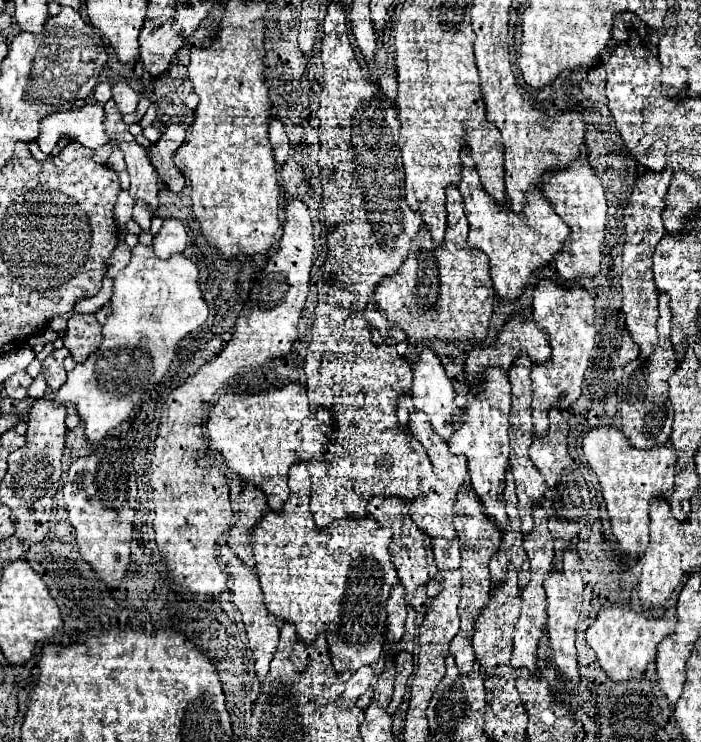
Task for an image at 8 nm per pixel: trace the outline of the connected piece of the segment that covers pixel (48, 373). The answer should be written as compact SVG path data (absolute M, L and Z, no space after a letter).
M62 347L54 350L44 362L42 362L42 372L46 378L48 386L52 391L60 389L67 379L67 372L62 368L62 360L69 355L69 351Z

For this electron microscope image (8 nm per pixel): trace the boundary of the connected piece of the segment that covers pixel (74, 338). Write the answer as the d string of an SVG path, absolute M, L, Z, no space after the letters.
M72 314L68 318L68 330L64 346L70 350L76 362L84 362L102 344L102 326L94 314Z

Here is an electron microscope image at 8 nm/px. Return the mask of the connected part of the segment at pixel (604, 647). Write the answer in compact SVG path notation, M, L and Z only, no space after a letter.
M610 606L598 612L596 622L586 630L586 642L596 652L596 658L604 672L608 674L608 678L620 684L634 676L644 674L650 660L654 660L656 656L656 646L674 632L674 624L676 624L674 616L654 618L638 614L628 606Z

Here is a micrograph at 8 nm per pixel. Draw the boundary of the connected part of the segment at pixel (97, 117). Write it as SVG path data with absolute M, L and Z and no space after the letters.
M98 104L52 112L40 120L38 146L44 154L50 154L60 138L70 138L86 148L96 150L110 140L102 128L102 120L104 110Z

